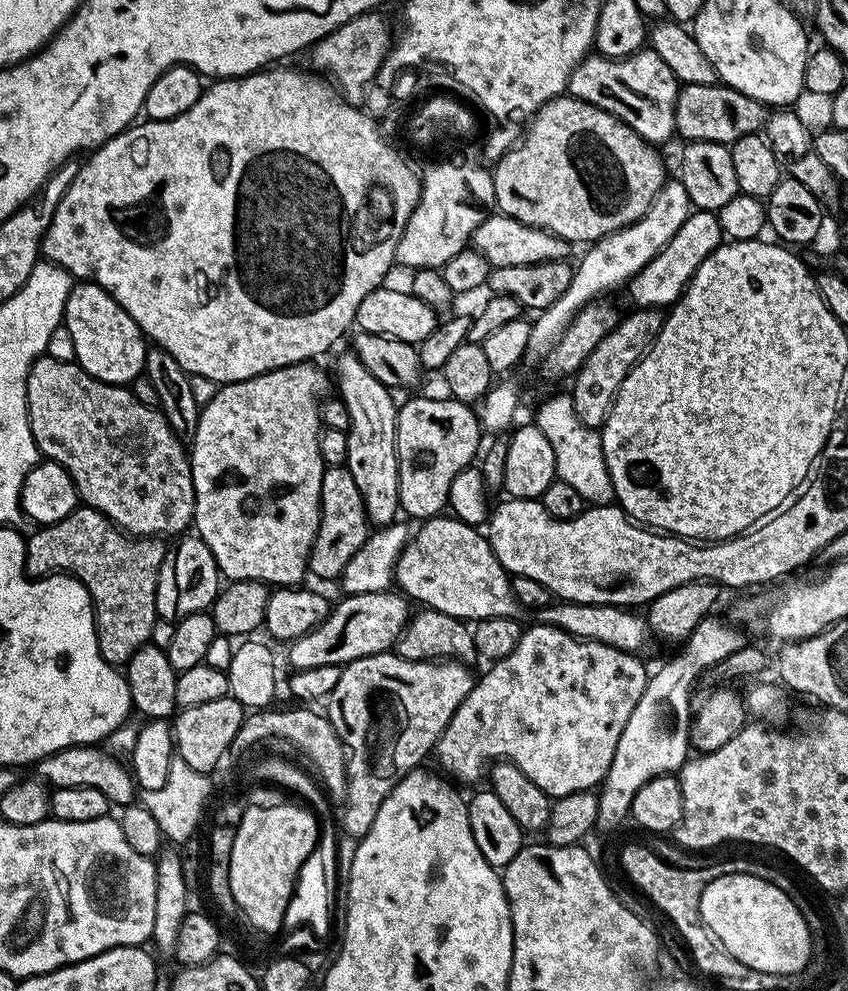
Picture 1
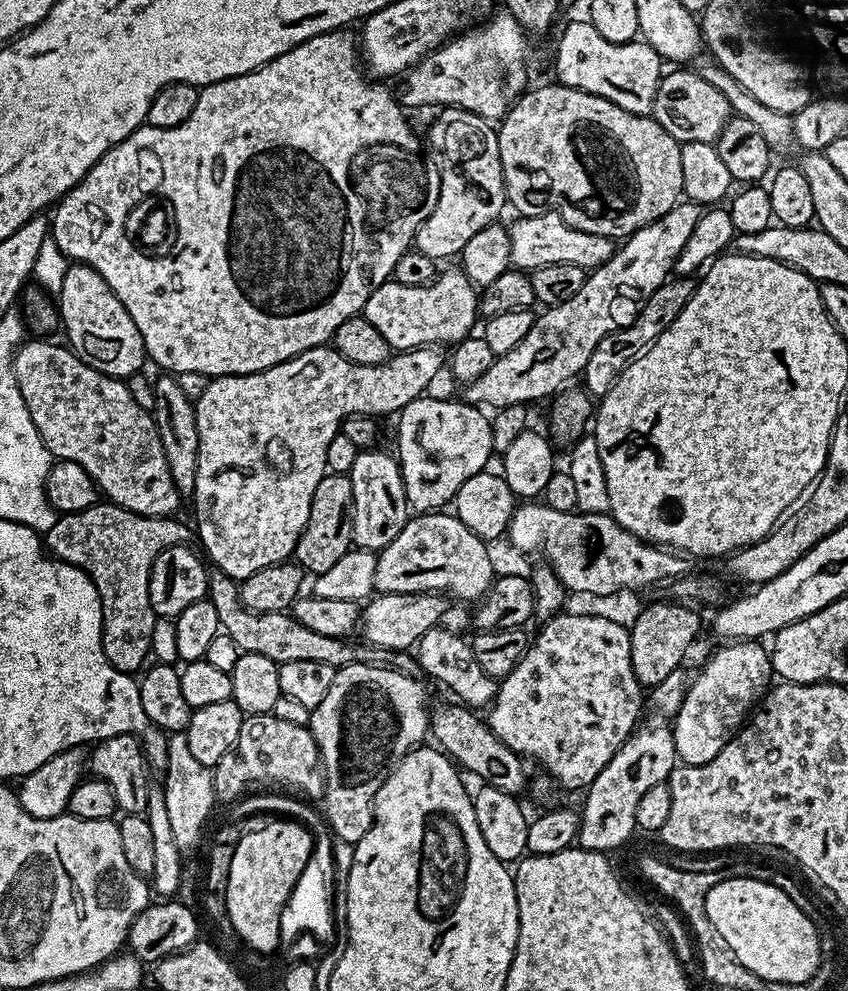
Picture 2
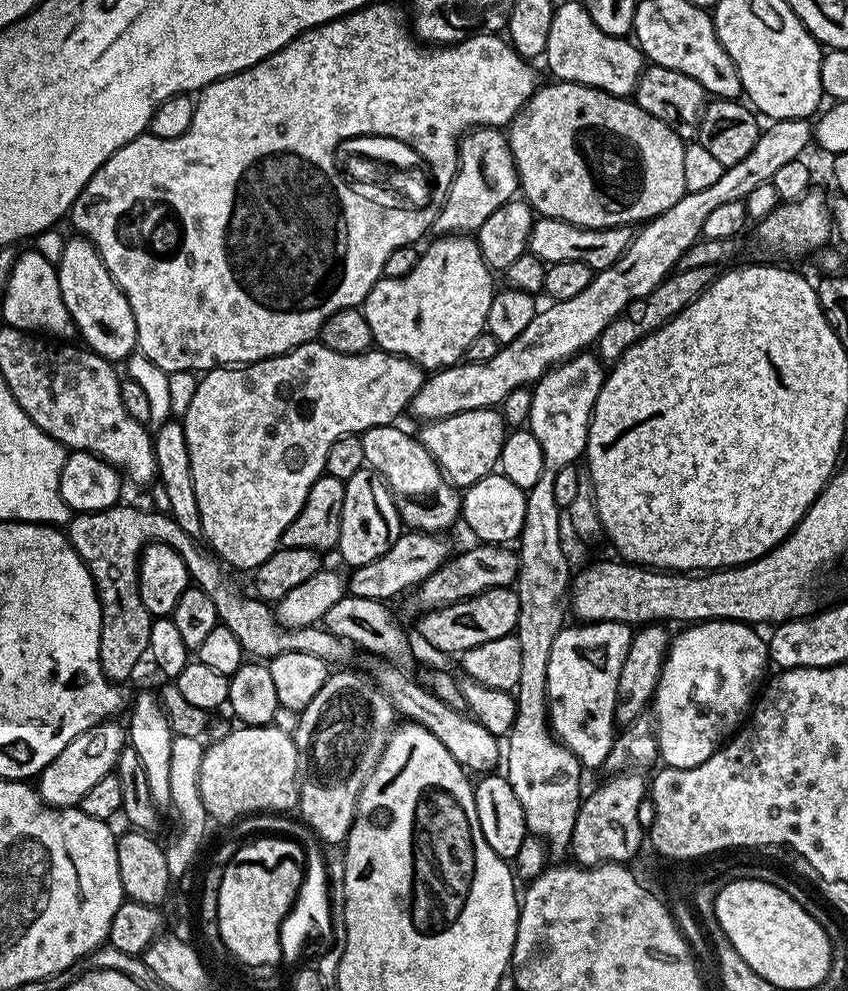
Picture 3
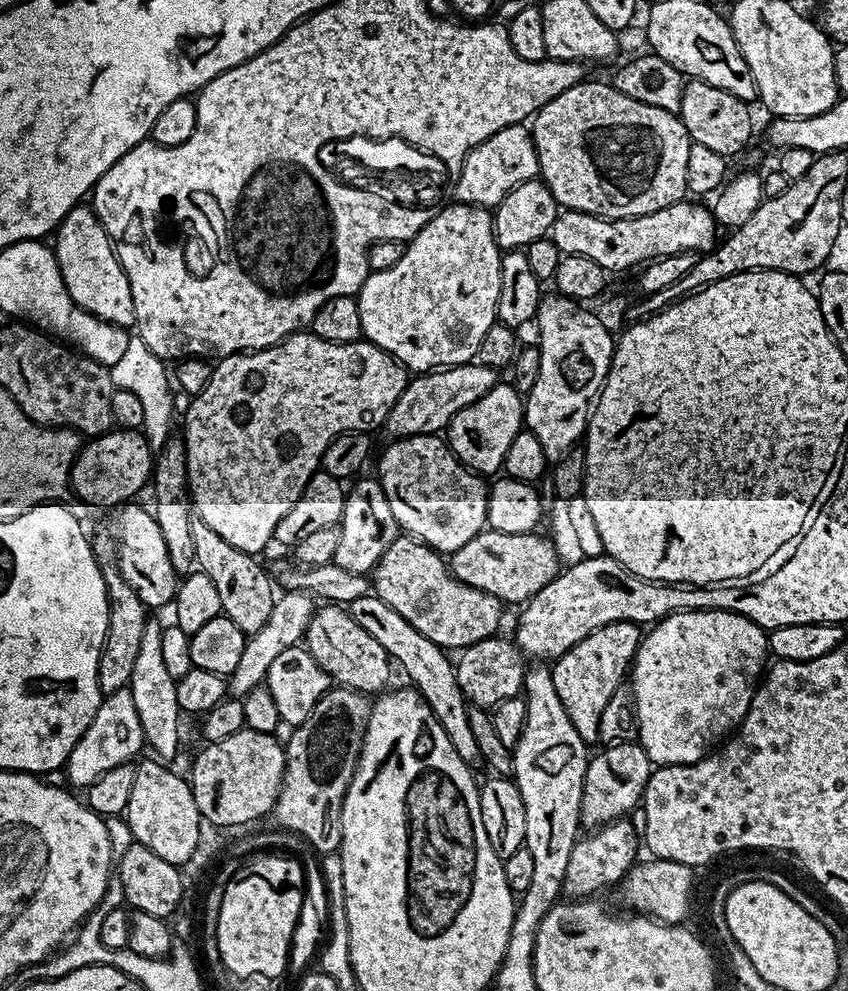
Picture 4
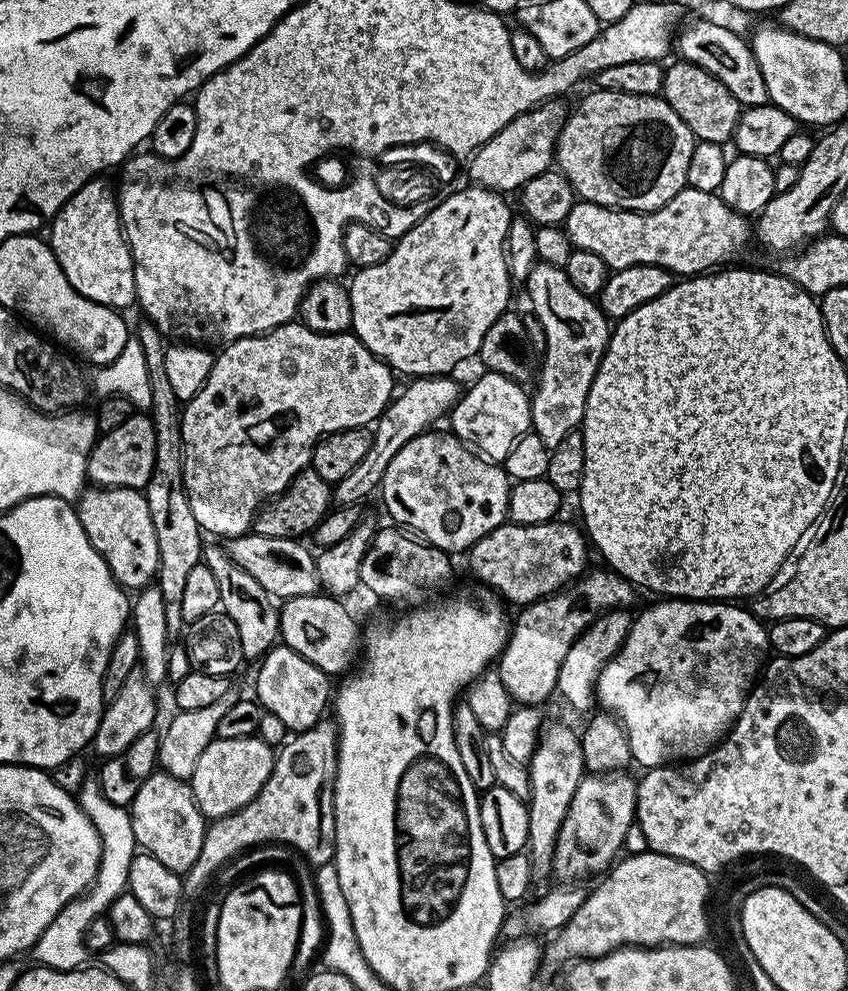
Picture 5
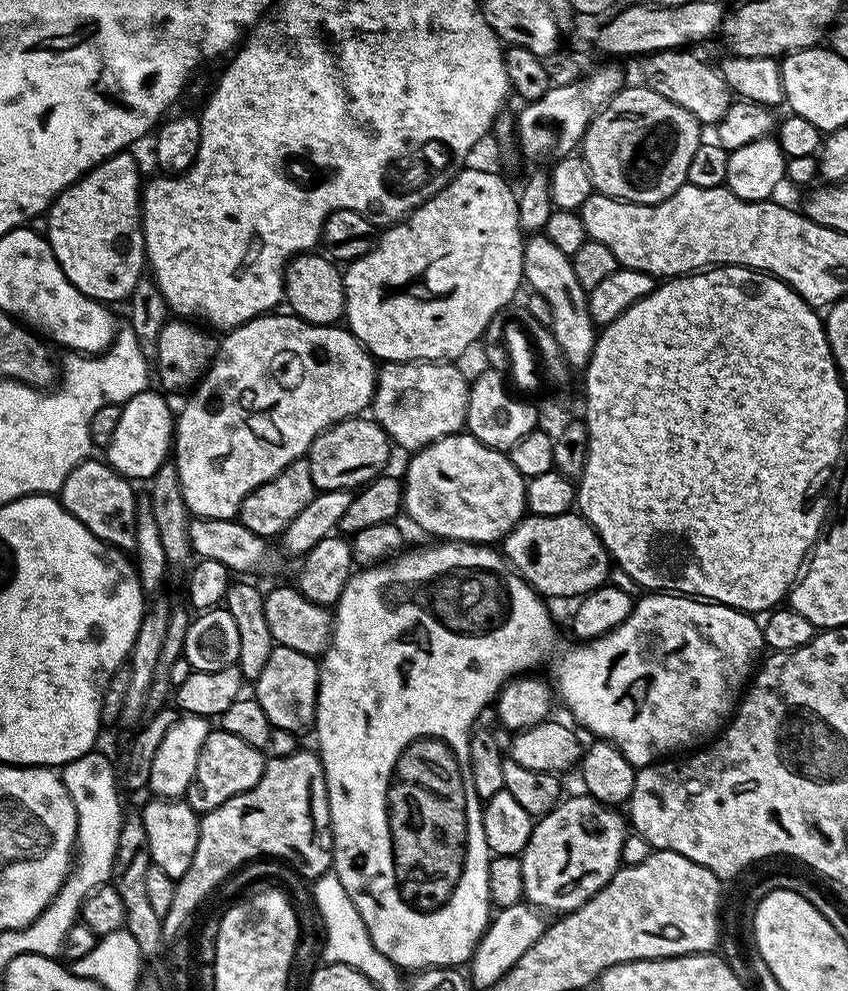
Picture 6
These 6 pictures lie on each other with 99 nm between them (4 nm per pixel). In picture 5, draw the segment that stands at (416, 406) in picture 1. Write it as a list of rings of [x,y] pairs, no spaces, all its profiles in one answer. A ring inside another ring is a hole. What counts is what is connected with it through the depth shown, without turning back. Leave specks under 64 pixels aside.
[[[487,370],[481,373],[469,388],[463,389],[460,399],[452,407],[450,428],[463,444],[485,460],[503,462],[506,454],[514,450],[514,442],[518,442],[518,438],[525,436],[532,427],[532,397],[528,392],[524,393],[525,385],[521,381]]]

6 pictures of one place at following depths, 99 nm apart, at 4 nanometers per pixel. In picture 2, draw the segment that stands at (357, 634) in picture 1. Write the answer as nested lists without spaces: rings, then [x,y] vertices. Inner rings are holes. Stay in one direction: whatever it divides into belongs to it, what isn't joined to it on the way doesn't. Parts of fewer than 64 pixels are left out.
[[[382,592],[363,605],[358,621],[363,639],[374,648],[403,652],[411,649],[426,630],[437,627],[450,603],[447,595],[438,592]]]

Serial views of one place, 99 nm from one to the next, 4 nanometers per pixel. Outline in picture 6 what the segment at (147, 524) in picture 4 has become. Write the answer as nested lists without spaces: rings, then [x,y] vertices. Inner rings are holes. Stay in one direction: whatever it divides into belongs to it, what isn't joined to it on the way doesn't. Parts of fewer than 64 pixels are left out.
[[[89,458],[83,460],[74,470],[70,470],[66,482],[62,482],[58,499],[61,506],[70,515],[78,518],[82,522],[82,526],[86,526],[86,530],[90,530],[90,534],[94,534],[102,542],[112,545],[113,548],[132,550],[136,547],[136,502],[138,499],[138,492],[132,488],[135,488],[133,481],[128,480],[125,476],[119,476],[103,459]]]

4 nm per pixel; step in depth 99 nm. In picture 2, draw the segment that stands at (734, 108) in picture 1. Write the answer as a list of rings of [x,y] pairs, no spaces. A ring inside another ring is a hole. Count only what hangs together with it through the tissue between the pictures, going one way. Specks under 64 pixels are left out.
[[[695,70],[688,72],[665,71],[660,78],[658,94],[654,98],[654,106],[650,113],[652,119],[657,120],[681,144],[690,142],[713,143],[720,137],[722,130],[732,119],[734,113],[730,102],[717,88],[710,86],[706,78],[702,78]]]

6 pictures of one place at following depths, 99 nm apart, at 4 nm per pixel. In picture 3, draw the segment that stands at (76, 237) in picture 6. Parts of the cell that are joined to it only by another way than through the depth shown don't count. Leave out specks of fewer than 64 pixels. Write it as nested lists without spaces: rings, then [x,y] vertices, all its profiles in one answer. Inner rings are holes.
[[[83,238],[65,239],[60,263],[56,265],[58,286],[62,290],[62,302],[70,310],[72,321],[81,340],[103,360],[127,361],[136,347],[136,323],[126,294],[114,282],[110,270],[102,262],[98,250]]]

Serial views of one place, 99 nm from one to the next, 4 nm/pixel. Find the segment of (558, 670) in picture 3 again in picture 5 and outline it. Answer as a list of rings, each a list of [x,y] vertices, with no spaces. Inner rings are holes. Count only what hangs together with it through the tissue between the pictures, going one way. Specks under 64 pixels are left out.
[[[613,610],[603,613],[587,630],[572,643],[566,654],[566,662],[562,662],[558,682],[556,683],[559,695],[564,695],[564,700],[576,712],[593,711],[597,703],[596,679],[600,671],[610,663],[621,646],[626,642],[628,632],[632,629],[633,613],[628,610]],[[593,704],[593,707],[592,707]]]

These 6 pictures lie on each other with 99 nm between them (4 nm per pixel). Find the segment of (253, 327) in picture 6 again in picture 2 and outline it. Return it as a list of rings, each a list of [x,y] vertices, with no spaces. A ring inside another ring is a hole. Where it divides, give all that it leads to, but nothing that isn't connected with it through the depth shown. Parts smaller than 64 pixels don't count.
[[[321,346],[311,348],[286,362],[278,362],[261,372],[246,374],[245,376],[217,376],[209,379],[208,385],[202,391],[195,405],[196,422],[198,432],[198,454],[197,454],[197,482],[194,495],[196,502],[196,524],[194,523],[194,532],[198,537],[199,547],[206,553],[207,559],[213,560],[215,567],[223,571],[233,580],[239,582],[250,578],[258,570],[266,566],[285,563],[295,553],[296,543],[310,518],[310,502],[314,498],[314,490],[318,490],[318,482],[326,475],[324,463],[326,462],[326,446],[330,446],[330,438],[341,435],[342,425],[349,416],[367,416],[369,418],[381,418],[399,413],[400,409],[405,408],[410,402],[414,402],[420,396],[429,391],[428,388],[436,380],[440,368],[445,367],[446,356],[439,347],[425,346],[423,348],[410,348],[401,351],[399,354],[389,355],[386,362],[378,366],[362,366],[342,358],[335,348],[331,346]]]

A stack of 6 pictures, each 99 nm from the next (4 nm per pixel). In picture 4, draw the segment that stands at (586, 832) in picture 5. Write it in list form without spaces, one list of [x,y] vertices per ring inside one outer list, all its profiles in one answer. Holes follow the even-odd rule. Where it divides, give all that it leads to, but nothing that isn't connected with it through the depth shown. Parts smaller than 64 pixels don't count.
[[[635,741],[613,743],[597,755],[595,753],[588,761],[586,778],[583,779],[581,827],[595,830],[629,815],[632,809],[641,803],[653,770],[654,766],[649,756]]]

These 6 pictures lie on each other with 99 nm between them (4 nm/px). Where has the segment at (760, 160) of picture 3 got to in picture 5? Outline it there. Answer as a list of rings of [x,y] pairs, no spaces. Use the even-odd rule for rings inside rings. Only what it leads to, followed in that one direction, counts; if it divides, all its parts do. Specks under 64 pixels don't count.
[[[451,375],[438,376],[421,376],[413,379],[404,388],[404,393],[397,395],[392,403],[385,408],[379,420],[376,421],[370,432],[372,445],[370,450],[366,450],[365,457],[362,462],[358,462],[358,466],[354,466],[354,470],[350,470],[350,474],[346,474],[346,478],[342,478],[334,485],[334,500],[340,506],[356,506],[364,500],[368,495],[375,493],[380,487],[382,478],[386,474],[386,466],[390,466],[390,458],[394,458],[394,454],[398,454],[398,450],[402,450],[402,446],[406,446],[406,442],[410,442],[415,436],[429,431],[433,427],[435,420],[440,420],[451,413],[452,407],[456,405],[456,401],[462,395],[461,385],[456,385],[452,381]]]

